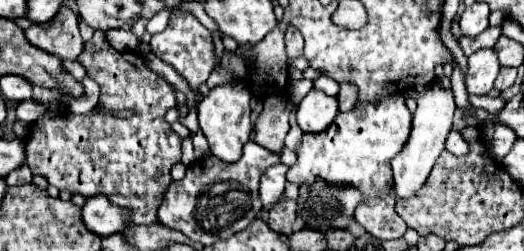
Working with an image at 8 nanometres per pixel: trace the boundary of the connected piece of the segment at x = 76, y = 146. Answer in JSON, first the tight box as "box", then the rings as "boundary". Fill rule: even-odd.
{"box":[26,39,182,225],"boundary":[[[106,39],[102,45],[94,45],[88,41],[84,51],[76,59],[84,69],[100,85],[100,101],[94,111],[88,115],[62,115],[62,113],[46,113],[42,119],[30,125],[30,135],[26,141],[26,159],[28,167],[34,175],[42,175],[54,185],[58,191],[80,193],[84,197],[104,195],[118,207],[132,209],[130,225],[150,225],[156,221],[156,211],[160,207],[162,195],[172,181],[170,169],[174,163],[180,161],[182,155],[182,139],[164,119],[166,111],[176,105],[174,89],[152,69],[148,69],[140,55],[116,51]],[[134,109],[136,115],[130,119],[118,117],[118,111]]]}

